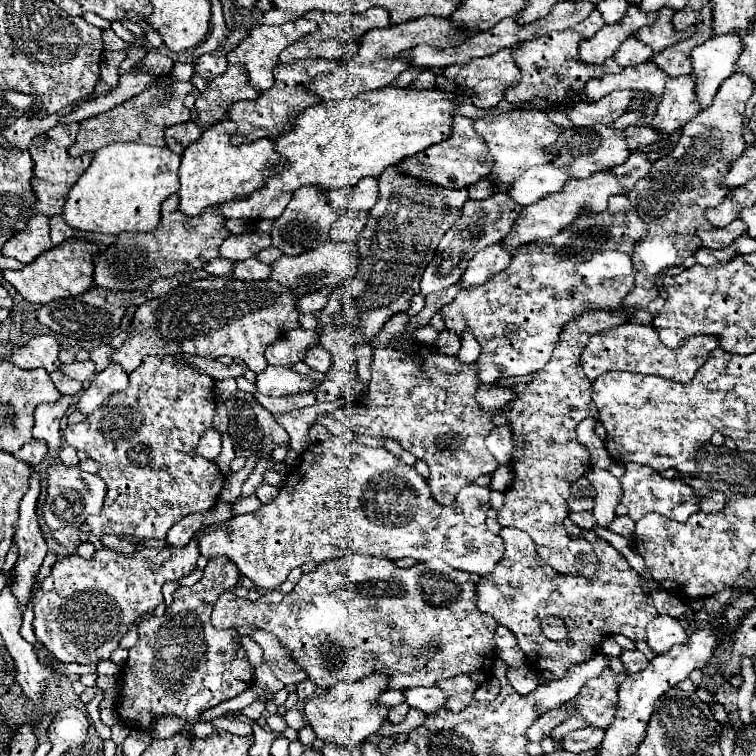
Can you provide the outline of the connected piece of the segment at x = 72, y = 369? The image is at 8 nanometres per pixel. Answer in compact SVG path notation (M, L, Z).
M86 360L86 362L62 364L62 366L60 366L60 370L62 370L66 376L70 376L70 378L74 378L74 380L84 382L88 376L92 376L92 374L96 372L96 366L94 366L94 362L92 362L92 360Z

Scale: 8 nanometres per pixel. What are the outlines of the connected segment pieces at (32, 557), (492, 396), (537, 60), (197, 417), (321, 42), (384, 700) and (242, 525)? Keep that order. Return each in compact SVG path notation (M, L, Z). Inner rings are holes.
M32 472L30 488L20 502L20 518L14 534L14 542L18 546L18 562L16 562L16 594L20 594L20 606L26 608L30 600L30 588L34 584L34 576L42 566L42 560L48 552L48 546L42 538L38 516L36 516L36 502L40 494L40 480L38 474Z
M482 384L476 392L476 400L480 406L498 412L502 410L508 402L512 402L516 398L516 390L512 390L510 386L496 386L496 384Z
M560 30L560 32L548 32L540 38L532 38L520 48L514 50L514 60L522 72L522 82L506 92L506 102L516 108L528 108L528 110L564 110L564 106L572 104L572 92L584 92L584 86L592 78L604 78L606 74L618 74L622 66L608 58L602 64L588 66L578 56L578 44L584 38L572 30ZM570 94L570 96L568 96Z
M148 356L142 366L130 374L130 386L122 392L114 392L108 406L96 408L80 424L66 426L64 442L76 450L86 452L92 460L100 462L100 476L104 478L108 492L104 508L98 516L86 518L92 534L104 536L136 536L136 538L166 538L168 530L188 514L200 514L210 510L224 488L224 474L220 468L196 452L198 440L204 430L212 428L214 418L214 384L216 380L190 366L176 356Z
M370 8L362 14L354 14L354 12L344 12L344 14L334 14L334 12L322 12L322 10L312 10L306 14L308 20L314 20L318 24L318 30L300 38L300 42L288 46L282 54L280 54L280 62L294 62L300 58L346 58L346 56L354 56L360 48L360 40L364 38L364 34L372 28L388 28L390 24L390 16L384 8Z
M386 690L380 696L380 704L384 706L396 706L400 702L404 702L404 690Z
M330 436L324 442L312 444L300 456L300 464L288 472L288 478L274 502L264 504L252 514L230 518L218 530L202 534L200 554L206 558L228 556L244 576L248 576L258 588L266 590L278 590L292 568L302 566L302 572L306 574L316 568L317 564L313 562L322 564L352 554L378 556L388 560L410 556L418 562L442 558L458 570L486 576L504 556L502 538L492 534L484 524L486 510L490 508L488 500L490 488L470 484L458 492L452 506L440 506L430 494L428 482L414 468L392 456L386 448L368 448L358 440Z

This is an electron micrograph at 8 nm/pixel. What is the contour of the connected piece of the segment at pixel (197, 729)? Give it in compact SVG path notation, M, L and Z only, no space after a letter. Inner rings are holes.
M196 722L196 726L192 726L190 732L192 732L192 736L196 736L196 738L206 738L208 734L218 732L218 730L216 730L210 722Z

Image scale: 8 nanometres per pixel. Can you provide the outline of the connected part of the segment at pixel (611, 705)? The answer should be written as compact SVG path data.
M607 668L599 677L590 680L578 694L576 700L568 702L566 708L572 716L582 716L588 720L590 726L608 728L616 714L618 702L618 684L612 674L612 669Z

